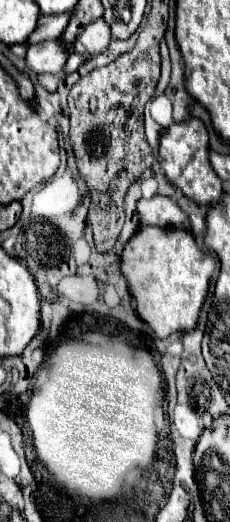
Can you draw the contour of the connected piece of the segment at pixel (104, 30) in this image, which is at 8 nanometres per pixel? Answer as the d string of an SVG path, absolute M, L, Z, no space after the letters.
M99 18L99 20L93 20L89 22L83 32L75 38L75 52L81 52L81 54L89 54L89 56L97 56L99 52L103 52L111 42L111 30L109 30L109 24Z

